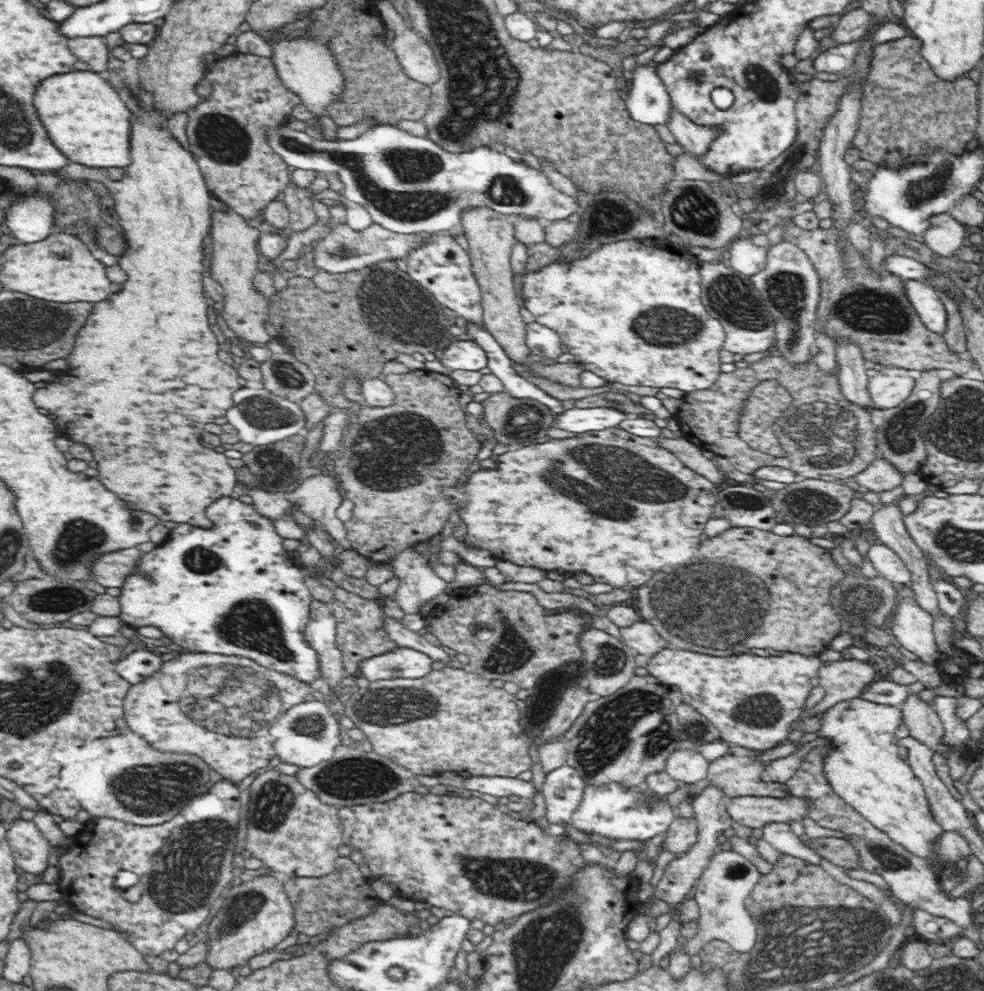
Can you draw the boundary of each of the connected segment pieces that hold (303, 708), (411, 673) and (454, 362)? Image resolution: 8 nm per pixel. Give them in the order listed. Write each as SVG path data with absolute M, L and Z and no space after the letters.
M322 700L302 702L290 708L290 712L282 712L282 716L278 716L274 724L270 724L268 731L273 737L272 746L280 761L300 768L311 768L325 763L333 758L335 748L347 741L338 717L332 714Z
M396 647L383 655L359 662L359 676L369 682L390 678L424 678L432 670L433 660L418 649Z
M459 340L451 343L441 355L441 362L448 368L479 371L487 369L486 351L473 340Z

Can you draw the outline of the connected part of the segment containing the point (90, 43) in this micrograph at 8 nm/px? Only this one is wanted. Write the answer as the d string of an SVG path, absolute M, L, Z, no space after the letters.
M76 36L68 39L68 47L78 61L92 67L94 72L108 70L110 50L102 36Z

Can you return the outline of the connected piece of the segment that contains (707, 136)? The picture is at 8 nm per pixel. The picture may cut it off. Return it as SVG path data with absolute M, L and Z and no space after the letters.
M674 107L670 109L668 122L665 125L676 141L696 158L708 151L710 144L714 144L714 136L718 136L718 129L694 124Z

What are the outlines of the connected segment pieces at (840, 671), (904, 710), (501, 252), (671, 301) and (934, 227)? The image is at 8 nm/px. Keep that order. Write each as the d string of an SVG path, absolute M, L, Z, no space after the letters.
M843 659L823 663L819 668L819 685L825 690L825 696L814 707L805 709L792 722L792 729L798 727L804 719L826 712L836 703L860 697L864 688L874 680L874 668L866 661Z
M912 694L899 705L899 708L902 722L909 729L909 736L929 746L935 753L945 756L949 754L953 748L942 740L944 725L929 703L919 699L916 694Z
M472 208L472 210L466 211L464 209L461 212L461 222L459 229L465 234L463 243L468 251L471 268L476 281L478 281L481 290L481 305L483 312L483 321L487 331L494 336L494 338L500 343L500 346L506 351L508 357L512 362L518 364L527 364L532 367L526 360L527 356L534 353L527 346L526 342L526 323L520 315L520 306L518 306L518 296L514 292L514 274L512 272L512 266L510 265L510 253L512 252L512 246L514 246L517 240L514 237L514 225L508 222L505 214L496 212L492 209L483 210L482 208Z
M665 238L619 240L618 242L603 244L598 250L594 250L592 254L588 254L582 260L576 260L576 262L554 261L536 272L522 275L522 299L524 307L534 315L538 323L554 329L554 332L559 334L564 346L568 346L570 354L575 356L575 362L582 367L582 370L593 372L609 382L620 382L620 384L626 384L626 386L678 388L678 390L691 393L710 388L718 380L718 376L722 373L720 350L723 349L724 338L726 338L726 331L724 331L719 318L710 315L704 303L702 303L702 288L700 286L704 286L704 284L699 274L698 264L696 256L689 253L687 248L683 248L680 244L673 244Z
M949 212L930 218L928 230L923 234L927 248L945 257L954 255L956 250L967 244L967 236L964 225Z

